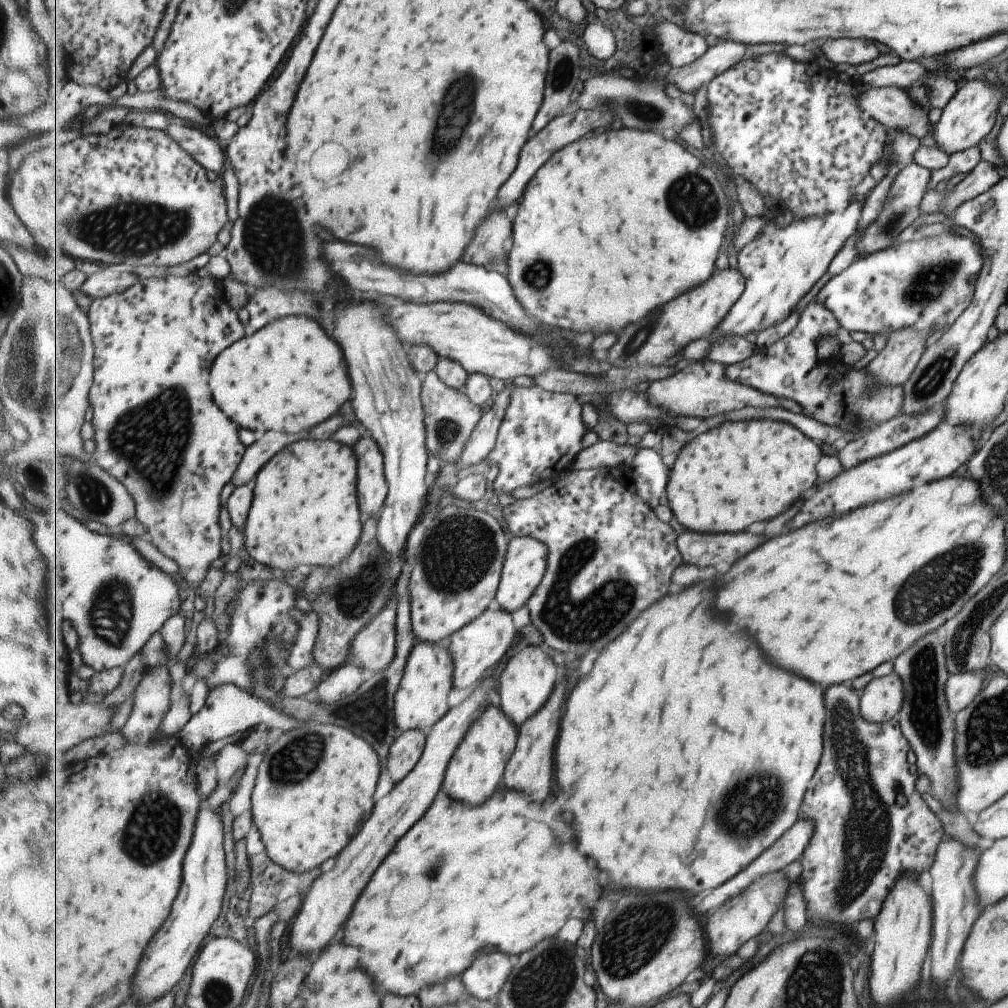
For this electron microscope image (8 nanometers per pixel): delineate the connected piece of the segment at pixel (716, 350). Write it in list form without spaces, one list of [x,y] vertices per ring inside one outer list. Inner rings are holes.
[[[718,337],[713,344],[708,358],[727,367],[746,361],[756,353],[756,348],[745,337]]]

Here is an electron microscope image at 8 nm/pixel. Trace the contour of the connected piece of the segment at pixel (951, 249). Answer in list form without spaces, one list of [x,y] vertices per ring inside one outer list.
[[[956,232],[954,236],[943,233],[931,237],[914,237],[893,248],[875,251],[853,261],[844,271],[829,278],[815,294],[814,302],[823,303],[833,313],[839,326],[848,333],[856,330],[867,334],[886,335],[907,325],[915,325],[918,329],[927,325],[941,326],[948,320],[947,312],[956,306],[955,303],[967,298],[963,295],[968,292],[965,282],[971,274],[979,272],[982,258],[988,255],[982,248],[982,237],[976,237],[978,237],[977,242],[973,242],[969,236],[962,236]]]

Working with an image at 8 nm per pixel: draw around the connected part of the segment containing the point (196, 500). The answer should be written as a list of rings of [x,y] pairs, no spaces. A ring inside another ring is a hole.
[[[193,272],[184,277],[167,275],[160,278],[146,278],[119,294],[89,301],[85,303],[85,306],[90,318],[92,337],[96,344],[96,374],[90,390],[89,419],[89,429],[92,431],[93,458],[127,487],[129,494],[133,495],[136,502],[138,521],[145,524],[148,533],[153,536],[155,546],[165,556],[169,556],[181,564],[183,578],[196,589],[196,585],[205,580],[207,570],[213,564],[213,560],[217,560],[221,556],[221,538],[225,534],[220,521],[221,490],[225,488],[227,482],[233,480],[241,461],[244,460],[246,451],[246,446],[240,437],[240,426],[213,398],[209,374],[217,357],[229,346],[248,335],[245,332],[245,324],[239,320],[237,311],[233,310],[229,306],[229,302],[225,300],[220,281],[203,272]]]

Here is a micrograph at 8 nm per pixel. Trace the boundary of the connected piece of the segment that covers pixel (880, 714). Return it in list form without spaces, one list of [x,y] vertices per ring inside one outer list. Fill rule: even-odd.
[[[897,674],[873,677],[859,692],[860,716],[872,723],[896,718],[902,700],[903,685]]]

